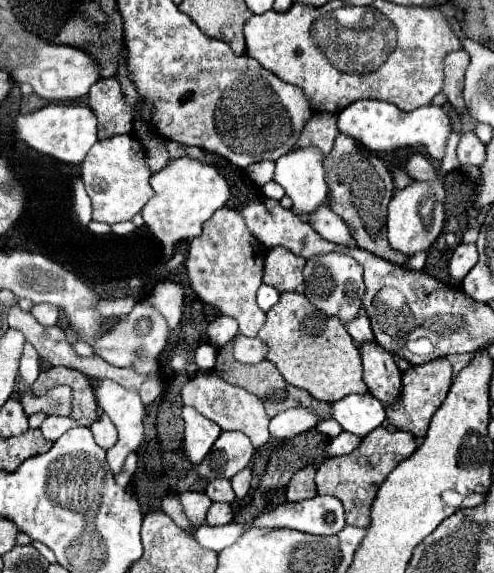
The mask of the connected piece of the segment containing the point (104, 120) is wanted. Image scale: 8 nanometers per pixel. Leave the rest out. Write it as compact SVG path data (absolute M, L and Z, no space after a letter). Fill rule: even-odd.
M115 77L93 83L89 89L89 105L99 121L99 139L133 133L133 111L123 99L121 83Z

